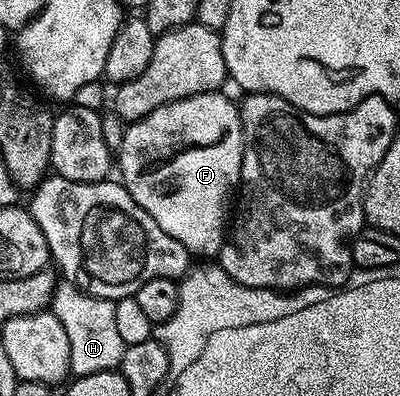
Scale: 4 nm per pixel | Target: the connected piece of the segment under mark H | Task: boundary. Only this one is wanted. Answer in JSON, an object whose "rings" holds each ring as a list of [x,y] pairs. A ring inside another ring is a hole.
{"rings":[[[72,283],[58,284],[53,293],[51,312],[63,323],[67,343],[71,347],[69,372],[74,378],[95,375],[99,371],[117,371],[127,346],[115,324],[115,304],[107,297],[96,297]]]}

